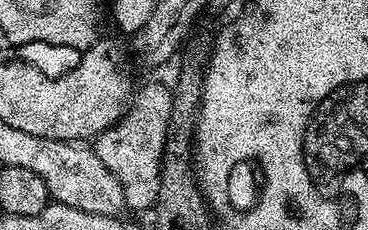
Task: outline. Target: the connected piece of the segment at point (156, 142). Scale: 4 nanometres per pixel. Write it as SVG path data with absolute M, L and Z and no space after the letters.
M148 84L139 89L122 119L95 137L98 158L106 162L106 170L120 179L124 203L131 208L151 209L160 189L160 164L164 161L164 143L168 137L168 123L172 113L172 88L164 84Z

